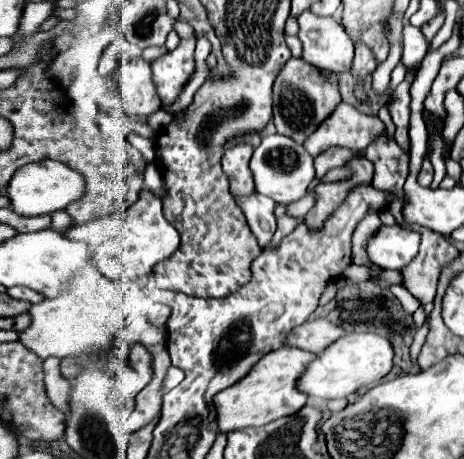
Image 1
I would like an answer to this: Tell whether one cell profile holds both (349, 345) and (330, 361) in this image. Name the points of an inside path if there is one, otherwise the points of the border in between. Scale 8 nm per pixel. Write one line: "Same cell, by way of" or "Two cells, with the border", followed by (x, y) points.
Same cell, by way of (342, 358)

